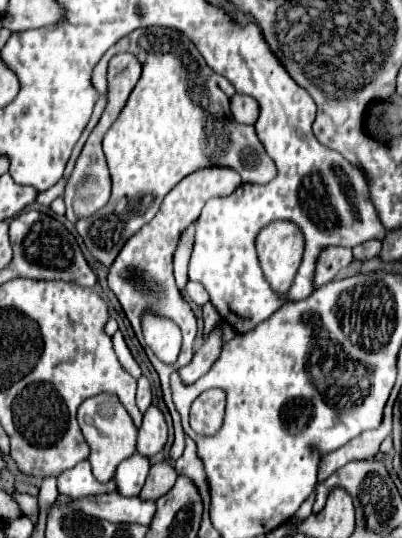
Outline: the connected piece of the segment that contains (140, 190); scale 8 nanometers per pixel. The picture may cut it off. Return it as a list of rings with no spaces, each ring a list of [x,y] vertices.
[[[148,27],[122,37],[94,67],[92,83],[100,93],[108,89],[108,61],[120,51],[138,57],[142,63],[142,81],[138,81],[120,119],[104,137],[104,153],[112,175],[112,197],[104,209],[76,223],[84,245],[106,267],[112,265],[122,245],[154,219],[166,193],[184,175],[202,165],[234,167],[243,183],[266,184],[276,175],[276,165],[260,145],[254,127],[240,125],[230,117],[230,99],[216,83],[218,75],[206,65],[186,35],[176,29]]]

